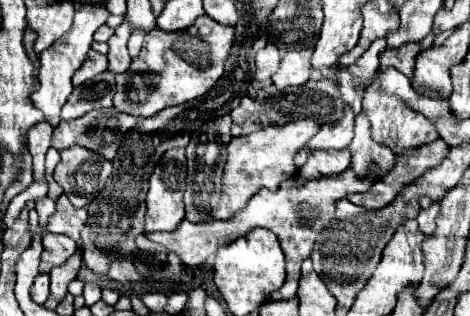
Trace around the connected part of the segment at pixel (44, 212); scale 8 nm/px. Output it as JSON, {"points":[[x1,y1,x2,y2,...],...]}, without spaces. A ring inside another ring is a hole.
{"points":[[45,197,45,199,39,199,39,201,35,201,37,203,37,213,39,213,39,219,41,219,41,227,45,229,47,227,47,219,53,215,53,211,55,211,55,201,53,199,49,199,49,197]]}

